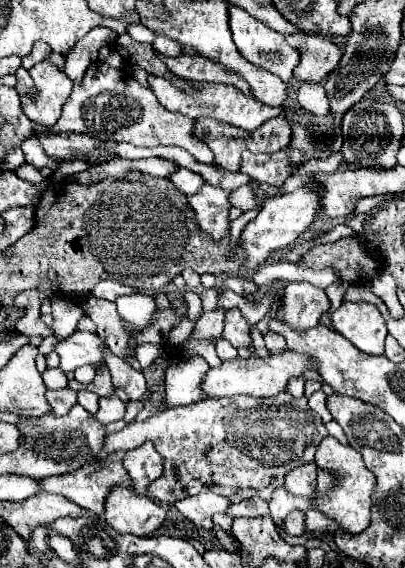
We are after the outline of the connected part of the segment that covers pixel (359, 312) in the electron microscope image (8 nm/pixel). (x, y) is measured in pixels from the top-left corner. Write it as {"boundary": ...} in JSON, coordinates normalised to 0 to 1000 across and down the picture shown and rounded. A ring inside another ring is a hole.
{"boundary":[[[847,532],[822,549],[822,577],[901,623],[946,623],[951,563],[926,535]]]}

